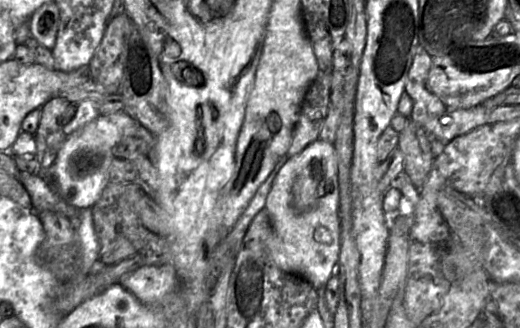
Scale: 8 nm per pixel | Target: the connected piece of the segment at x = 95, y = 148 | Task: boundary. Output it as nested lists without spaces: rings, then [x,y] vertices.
[[[125,111],[98,115],[67,136],[47,177],[56,192],[77,209],[92,207],[109,184],[109,168],[113,150],[129,136],[135,136],[139,123]]]

